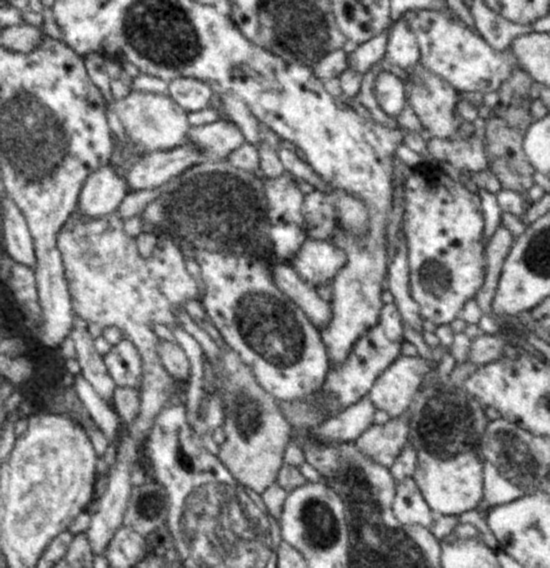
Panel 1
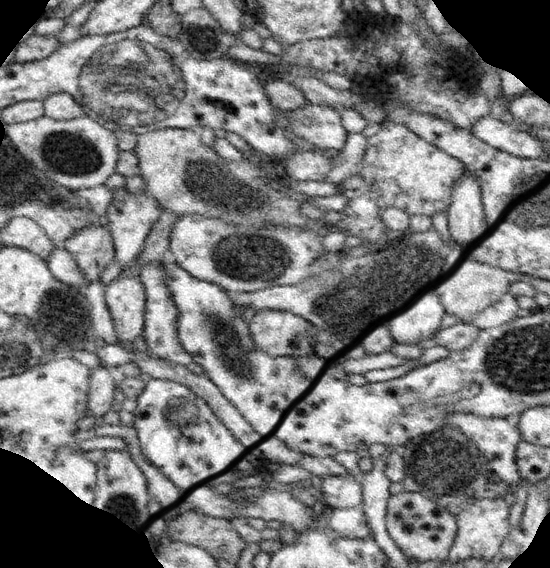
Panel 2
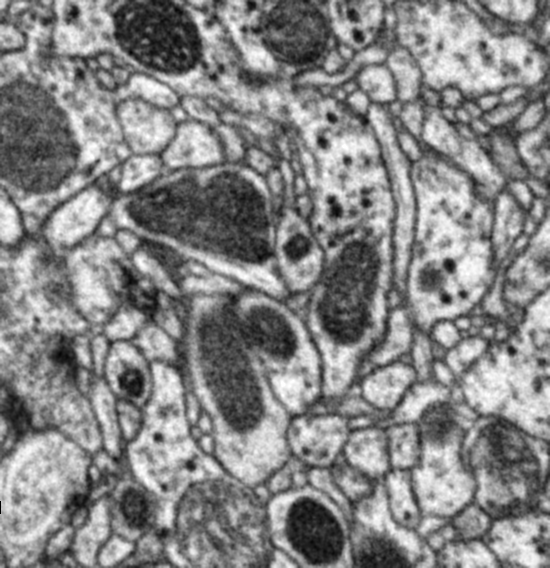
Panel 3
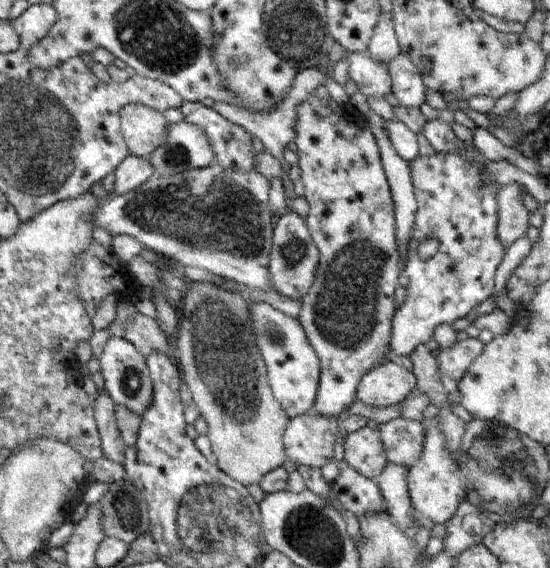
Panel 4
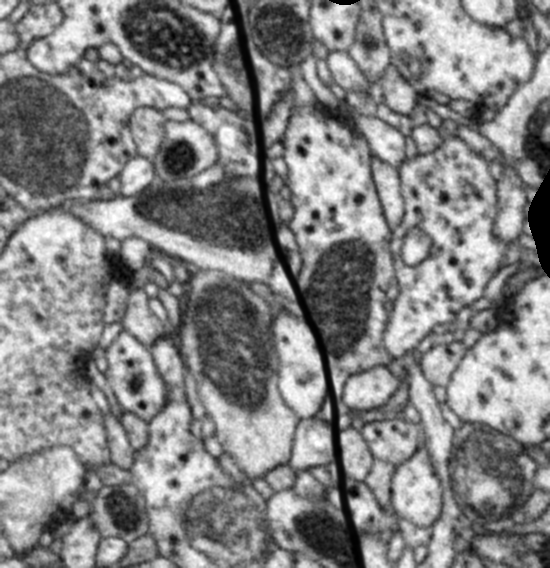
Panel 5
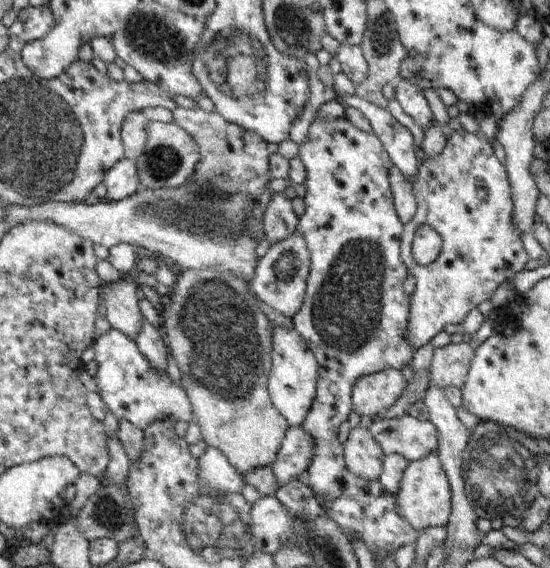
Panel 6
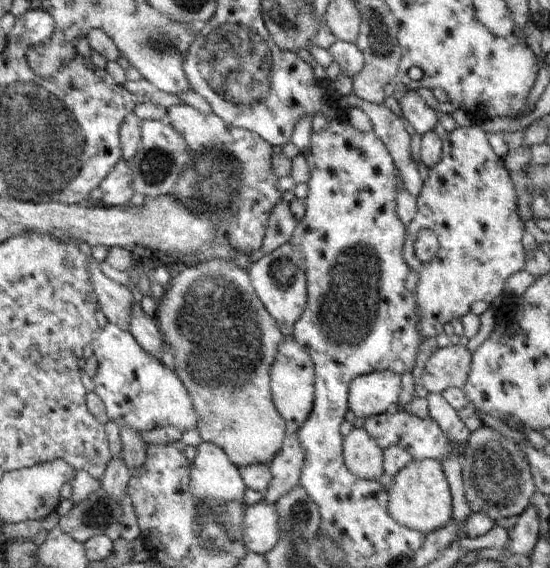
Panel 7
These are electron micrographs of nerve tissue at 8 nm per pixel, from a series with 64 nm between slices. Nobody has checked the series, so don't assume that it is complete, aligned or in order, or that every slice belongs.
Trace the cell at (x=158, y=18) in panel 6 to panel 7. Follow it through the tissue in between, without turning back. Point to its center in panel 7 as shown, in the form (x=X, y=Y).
(x=157, y=45)

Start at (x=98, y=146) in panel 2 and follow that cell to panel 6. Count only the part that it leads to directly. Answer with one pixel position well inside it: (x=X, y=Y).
(x=272, y=527)

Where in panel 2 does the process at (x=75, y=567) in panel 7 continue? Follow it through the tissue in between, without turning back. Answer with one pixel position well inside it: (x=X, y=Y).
(x=215, y=0)

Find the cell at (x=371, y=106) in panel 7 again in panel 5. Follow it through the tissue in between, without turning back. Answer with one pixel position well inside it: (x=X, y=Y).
(x=387, y=144)

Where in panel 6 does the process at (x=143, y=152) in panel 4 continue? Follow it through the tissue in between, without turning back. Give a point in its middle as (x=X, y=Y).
(x=134, y=133)

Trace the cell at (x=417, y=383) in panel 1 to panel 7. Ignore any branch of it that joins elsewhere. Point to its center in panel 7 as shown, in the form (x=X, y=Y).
(x=377, y=394)

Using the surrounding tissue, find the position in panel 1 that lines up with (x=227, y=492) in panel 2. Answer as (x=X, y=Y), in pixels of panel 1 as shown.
(x=462, y=170)

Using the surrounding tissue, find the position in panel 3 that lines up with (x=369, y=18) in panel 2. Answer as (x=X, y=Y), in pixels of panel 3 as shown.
(x=14, y=404)

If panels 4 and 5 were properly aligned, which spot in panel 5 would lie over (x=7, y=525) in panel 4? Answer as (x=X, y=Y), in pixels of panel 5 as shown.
(x=9, y=525)

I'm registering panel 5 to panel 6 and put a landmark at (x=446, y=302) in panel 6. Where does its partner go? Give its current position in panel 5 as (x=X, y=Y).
(x=434, y=304)

